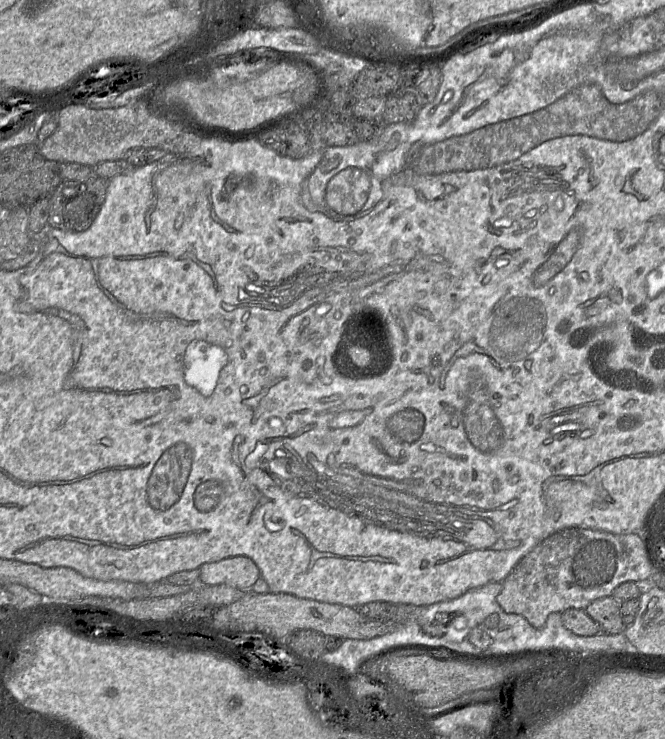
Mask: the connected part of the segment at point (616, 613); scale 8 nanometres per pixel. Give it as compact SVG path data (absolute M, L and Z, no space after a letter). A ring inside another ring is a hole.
M612 595L601 597L592 601L585 611L602 627L604 633L618 634L626 628L620 612L620 603Z

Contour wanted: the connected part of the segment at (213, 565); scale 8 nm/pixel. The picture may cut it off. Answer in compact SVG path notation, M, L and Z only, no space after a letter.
M234 556L205 563L198 569L199 585L227 584L240 590L251 590L261 577L258 566L247 556Z

